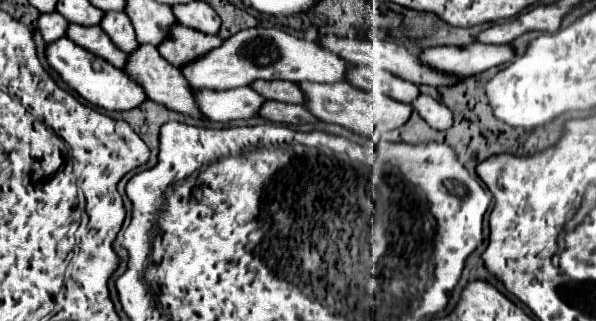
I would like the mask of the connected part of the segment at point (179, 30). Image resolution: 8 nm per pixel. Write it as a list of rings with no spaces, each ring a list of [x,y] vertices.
[[[174,25],[170,37],[158,47],[160,55],[174,67],[184,67],[196,59],[200,59],[202,55],[210,53],[212,49],[216,49],[222,43],[222,39],[216,35],[206,35],[200,31],[192,31],[184,25]]]

